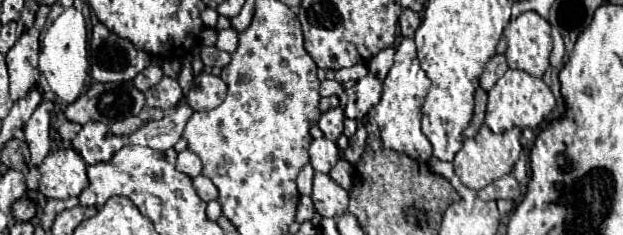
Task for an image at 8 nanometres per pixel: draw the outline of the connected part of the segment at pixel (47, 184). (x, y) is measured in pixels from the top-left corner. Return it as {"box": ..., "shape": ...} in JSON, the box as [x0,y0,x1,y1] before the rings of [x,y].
{"box":[40,148,88,198],"shape":[[[62,148],[50,152],[40,170],[40,192],[46,198],[74,198],[88,186],[86,164],[74,148]]]}

